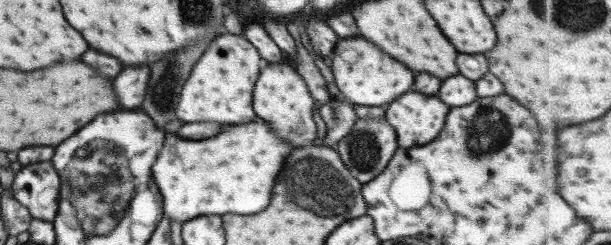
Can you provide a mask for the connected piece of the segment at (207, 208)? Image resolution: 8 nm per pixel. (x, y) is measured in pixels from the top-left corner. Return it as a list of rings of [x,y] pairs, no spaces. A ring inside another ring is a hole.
[[[260,119],[250,121],[246,125],[226,125],[220,129],[218,135],[200,141],[186,141],[166,135],[160,155],[152,165],[152,177],[162,195],[162,207],[166,217],[182,223],[198,215],[250,215],[262,211],[270,203],[274,179],[284,165],[284,155],[288,155],[292,149],[292,145],[278,139],[276,133],[270,131],[270,127]]]

